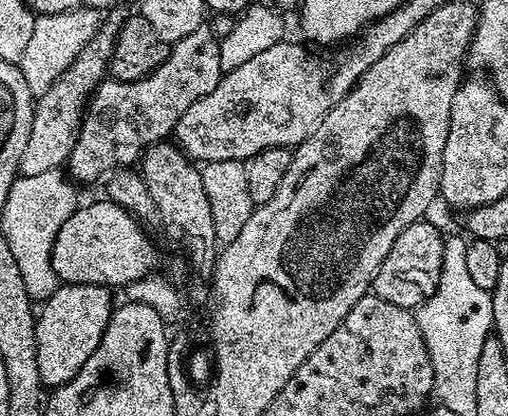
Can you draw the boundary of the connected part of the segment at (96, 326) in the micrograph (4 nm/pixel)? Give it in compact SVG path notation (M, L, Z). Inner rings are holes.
M91 283L58 284L55 292L40 302L36 310L35 347L38 348L39 379L50 390L66 385L95 355L95 347L107 331L107 323L115 308L115 300L108 285Z

